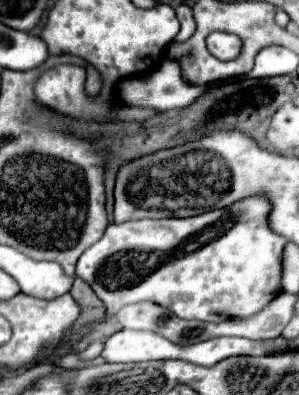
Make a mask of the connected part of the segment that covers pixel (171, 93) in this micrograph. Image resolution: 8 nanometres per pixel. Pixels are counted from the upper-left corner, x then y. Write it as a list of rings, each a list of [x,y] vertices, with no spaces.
[[[164,60],[162,66],[150,74],[150,78],[128,78],[118,82],[118,88],[120,100],[134,106],[156,108],[160,112],[172,108],[188,108],[194,98],[204,94],[200,86],[192,86],[182,80],[180,66],[172,60]]]

